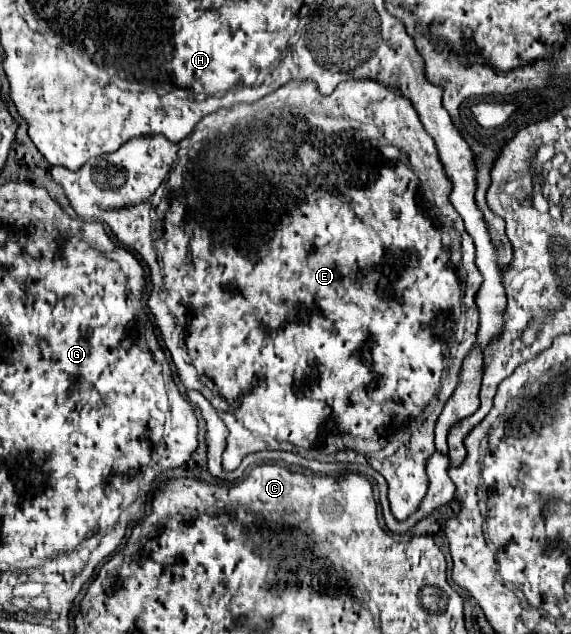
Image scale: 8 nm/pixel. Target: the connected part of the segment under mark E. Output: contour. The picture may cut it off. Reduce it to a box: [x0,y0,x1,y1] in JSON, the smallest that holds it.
[51,80,483,522]

